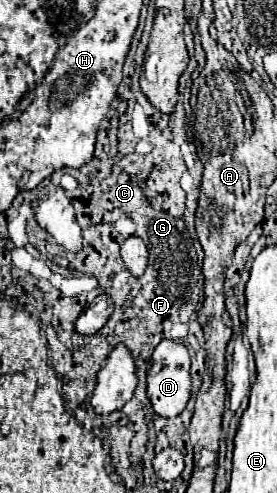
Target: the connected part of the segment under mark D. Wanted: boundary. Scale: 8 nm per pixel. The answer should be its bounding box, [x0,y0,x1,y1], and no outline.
[147,340,191,418]

